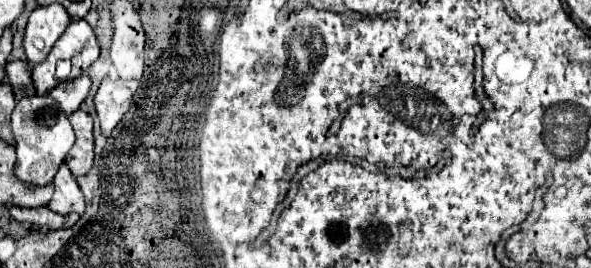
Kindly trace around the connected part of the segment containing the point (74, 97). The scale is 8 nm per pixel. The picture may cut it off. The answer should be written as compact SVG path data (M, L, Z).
M79 75L77 79L71 79L71 81L63 81L59 83L55 89L51 89L47 95L51 95L65 113L73 113L87 97L89 93L89 87L91 87L91 79L89 75Z

